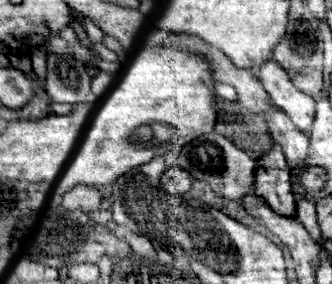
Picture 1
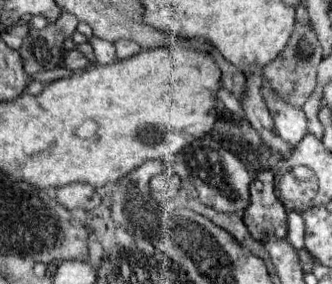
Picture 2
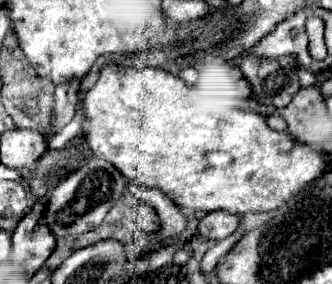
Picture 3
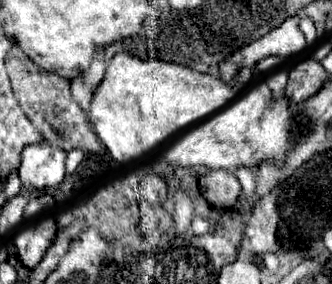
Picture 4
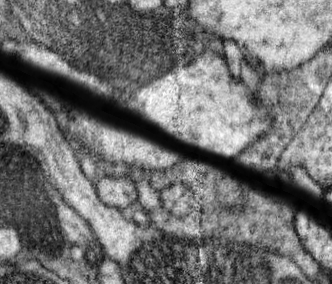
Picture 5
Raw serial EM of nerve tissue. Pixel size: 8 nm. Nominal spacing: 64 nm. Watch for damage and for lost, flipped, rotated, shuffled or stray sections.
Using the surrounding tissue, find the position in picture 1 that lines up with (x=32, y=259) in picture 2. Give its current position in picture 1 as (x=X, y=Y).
(x=41, y=259)

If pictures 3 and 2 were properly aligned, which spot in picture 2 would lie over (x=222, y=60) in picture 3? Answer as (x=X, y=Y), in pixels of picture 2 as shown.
(x=94, y=28)

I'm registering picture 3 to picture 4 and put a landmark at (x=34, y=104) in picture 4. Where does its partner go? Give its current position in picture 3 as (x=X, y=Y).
(x=21, y=101)

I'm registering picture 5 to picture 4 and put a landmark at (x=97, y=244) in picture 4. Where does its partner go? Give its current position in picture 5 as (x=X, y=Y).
(x=248, y=233)

